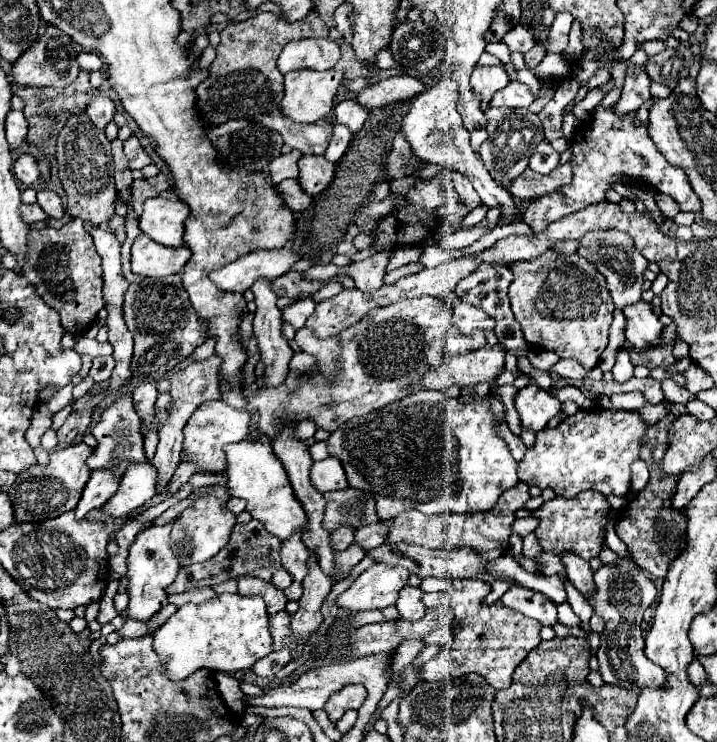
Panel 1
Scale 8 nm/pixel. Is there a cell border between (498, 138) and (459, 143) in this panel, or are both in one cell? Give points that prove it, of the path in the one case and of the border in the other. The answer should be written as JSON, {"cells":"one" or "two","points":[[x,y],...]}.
{"cells":"two","points":[[478,152],[485,163],[485,168],[489,170],[495,182],[499,186],[504,187]]}

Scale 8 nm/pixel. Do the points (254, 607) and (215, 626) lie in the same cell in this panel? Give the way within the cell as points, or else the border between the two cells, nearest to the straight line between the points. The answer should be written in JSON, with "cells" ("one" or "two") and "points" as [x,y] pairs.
{"cells":"one","points":[[235,616]]}

